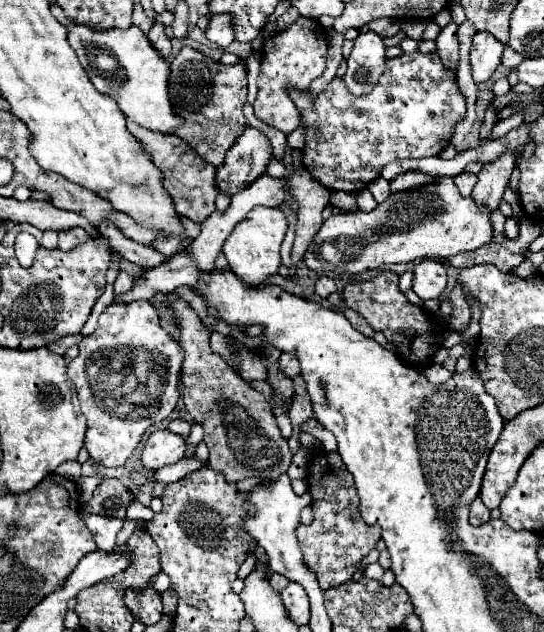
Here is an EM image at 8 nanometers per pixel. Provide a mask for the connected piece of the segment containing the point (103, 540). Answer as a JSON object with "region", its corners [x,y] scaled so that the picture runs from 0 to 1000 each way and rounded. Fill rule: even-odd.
{"region":[[[156,815],[156,831],[167,840],[178,866],[186,872],[208,872],[211,869],[211,850],[219,837],[226,834],[226,821],[197,821],[182,815]]]}

